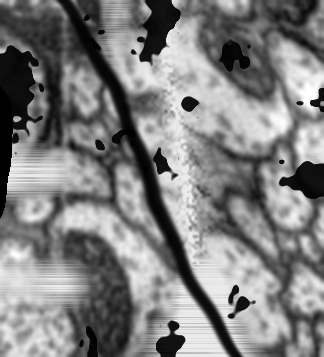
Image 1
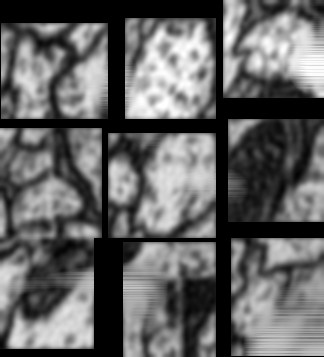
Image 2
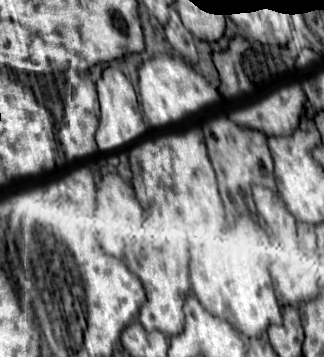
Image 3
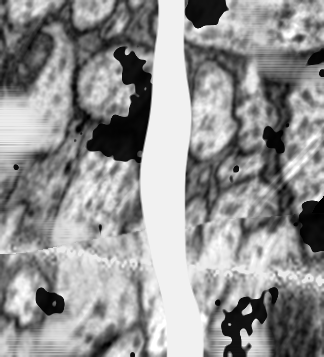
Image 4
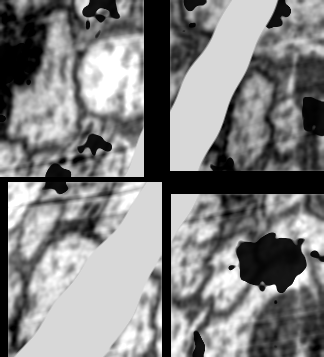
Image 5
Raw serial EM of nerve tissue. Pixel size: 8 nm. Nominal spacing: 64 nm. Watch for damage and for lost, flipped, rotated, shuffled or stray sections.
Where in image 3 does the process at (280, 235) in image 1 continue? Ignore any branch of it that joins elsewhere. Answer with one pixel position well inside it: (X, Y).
(305, 236)

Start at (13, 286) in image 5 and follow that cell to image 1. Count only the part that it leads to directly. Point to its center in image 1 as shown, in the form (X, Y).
(309, 297)

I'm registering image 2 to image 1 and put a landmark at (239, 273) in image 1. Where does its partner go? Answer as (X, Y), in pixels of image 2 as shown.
(180, 154)

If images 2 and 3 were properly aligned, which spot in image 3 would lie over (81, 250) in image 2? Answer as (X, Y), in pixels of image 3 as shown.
(248, 47)

